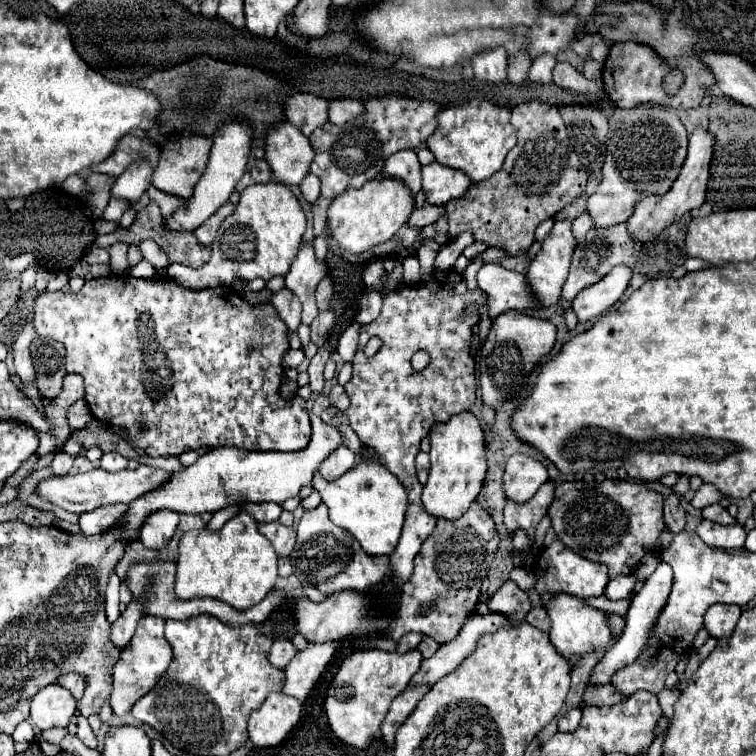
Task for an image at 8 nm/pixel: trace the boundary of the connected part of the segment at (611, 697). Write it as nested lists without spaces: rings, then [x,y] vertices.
[[[599,685],[599,689],[587,689],[583,695],[585,705],[615,705],[623,699],[623,695],[613,685]]]

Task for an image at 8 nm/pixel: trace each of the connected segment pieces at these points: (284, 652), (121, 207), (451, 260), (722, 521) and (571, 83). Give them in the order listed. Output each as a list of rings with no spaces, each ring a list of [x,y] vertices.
[[[277,639],[273,641],[271,649],[269,649],[269,661],[277,667],[277,669],[285,669],[287,663],[295,657],[297,649],[293,647],[293,643],[289,639]]]
[[[111,199],[111,201],[107,203],[105,211],[103,211],[103,219],[105,219],[105,221],[113,221],[113,223],[119,225],[121,215],[123,215],[129,207],[131,207],[131,205],[129,205],[127,201],[115,201],[115,199]]]
[[[461,233],[459,237],[455,237],[453,241],[449,241],[449,243],[445,243],[443,247],[441,247],[441,251],[439,251],[439,255],[437,255],[437,261],[435,261],[435,269],[451,269],[453,265],[455,265],[455,261],[457,261],[457,257],[463,253],[463,249],[467,247],[467,245],[471,245],[473,243],[473,233]]]
[[[719,503],[717,505],[707,505],[701,513],[703,513],[703,519],[709,519],[709,521],[719,523],[719,525],[733,525],[735,523],[735,517],[731,517],[727,513],[727,509],[721,507]]]
[[[557,63],[553,69],[553,83],[563,87],[563,89],[571,89],[577,93],[587,93],[587,81],[583,75],[579,75],[575,71],[575,67],[571,67],[569,63]]]

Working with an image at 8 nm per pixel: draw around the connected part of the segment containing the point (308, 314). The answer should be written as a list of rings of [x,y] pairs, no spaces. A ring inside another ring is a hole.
[[[303,241],[299,247],[299,253],[285,277],[285,285],[299,297],[303,303],[301,321],[305,325],[311,325],[311,321],[317,317],[317,305],[315,305],[315,287],[317,283],[327,275],[327,269],[323,263],[317,261],[313,245]]]

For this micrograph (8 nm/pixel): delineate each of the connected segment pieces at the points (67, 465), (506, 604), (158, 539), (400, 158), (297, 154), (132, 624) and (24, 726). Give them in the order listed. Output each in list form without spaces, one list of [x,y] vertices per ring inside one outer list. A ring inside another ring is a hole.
[[[57,453],[55,459],[53,459],[53,463],[51,463],[51,467],[53,467],[53,471],[57,475],[67,475],[69,469],[73,467],[73,461],[75,461],[73,455],[69,455],[69,453]]]
[[[505,581],[495,595],[489,599],[489,609],[493,613],[503,613],[511,623],[521,623],[531,609],[529,597],[513,581]]]
[[[161,509],[161,511],[151,513],[151,517],[147,517],[147,521],[143,521],[141,525],[143,545],[151,549],[167,545],[177,529],[177,523],[179,523],[179,515],[175,511]]]
[[[405,149],[391,155],[385,163],[383,177],[401,179],[405,185],[411,187],[413,193],[417,193],[421,189],[421,163],[417,159],[417,153],[411,149]]]
[[[279,121],[265,133],[265,161],[273,171],[273,179],[285,185],[299,185],[309,173],[311,159],[315,157],[309,139],[291,125]]]
[[[131,601],[127,609],[121,613],[121,617],[111,625],[111,643],[119,649],[125,649],[135,633],[137,621],[143,617],[143,609],[139,601]]]
[[[23,721],[23,723],[17,725],[17,729],[13,731],[11,737],[13,737],[13,741],[25,741],[25,743],[31,743],[33,737],[35,737],[35,731],[33,731],[33,727],[31,727],[27,721]]]

